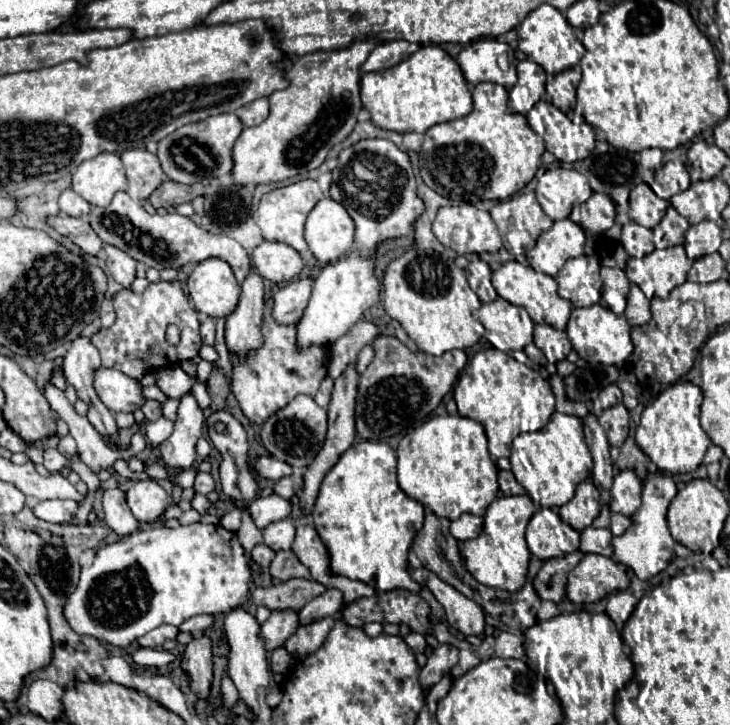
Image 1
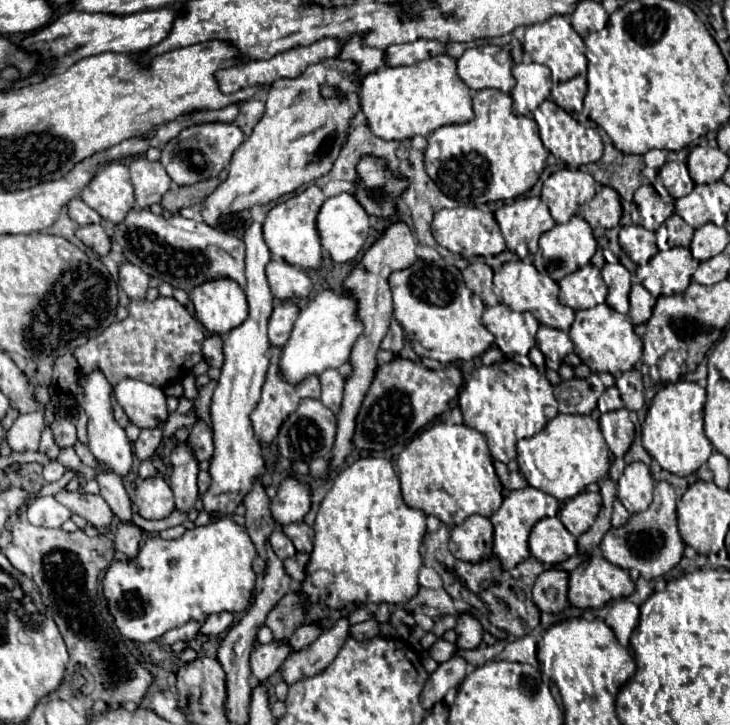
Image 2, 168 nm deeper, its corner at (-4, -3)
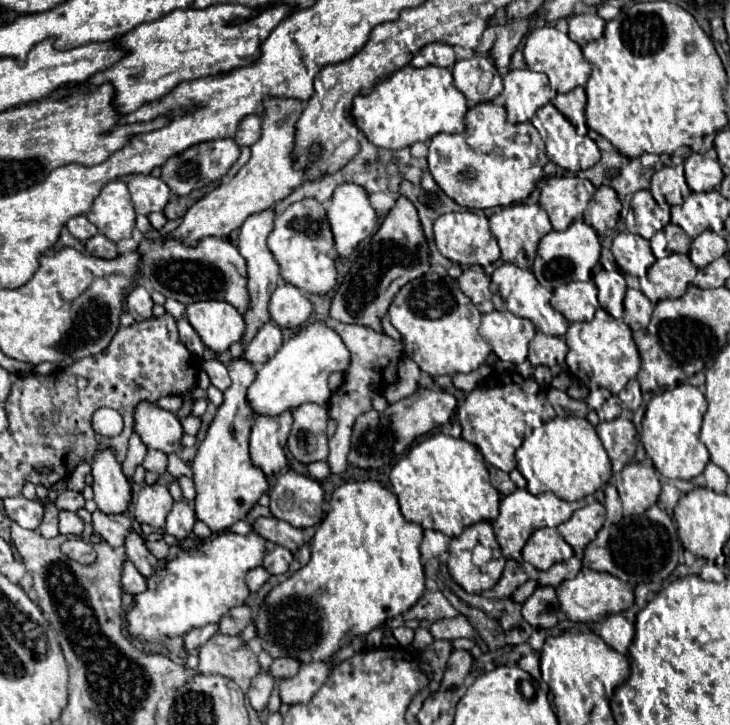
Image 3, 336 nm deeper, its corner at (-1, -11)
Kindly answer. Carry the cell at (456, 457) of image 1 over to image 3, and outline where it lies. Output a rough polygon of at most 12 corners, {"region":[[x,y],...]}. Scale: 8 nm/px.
{"region":[[433,434],[391,470],[405,520],[455,538],[499,516],[481,452]]}

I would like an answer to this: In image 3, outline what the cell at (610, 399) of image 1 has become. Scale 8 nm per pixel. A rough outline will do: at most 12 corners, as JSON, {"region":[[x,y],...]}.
{"region":[[617,396],[605,400],[605,420],[615,420],[621,414]]}

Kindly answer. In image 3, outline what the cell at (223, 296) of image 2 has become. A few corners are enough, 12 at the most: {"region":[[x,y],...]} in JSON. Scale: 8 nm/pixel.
{"region":[[227,302],[187,306],[189,324],[215,354],[239,342],[243,316]]}

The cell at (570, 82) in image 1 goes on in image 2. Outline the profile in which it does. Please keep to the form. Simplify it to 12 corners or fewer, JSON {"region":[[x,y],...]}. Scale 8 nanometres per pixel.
{"region":[[586,78],[554,84],[550,100],[578,118]]}

